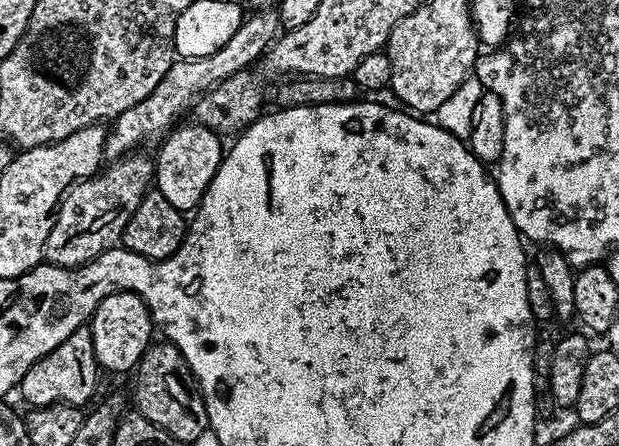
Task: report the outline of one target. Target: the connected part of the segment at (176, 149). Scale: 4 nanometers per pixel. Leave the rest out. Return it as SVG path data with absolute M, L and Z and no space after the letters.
M197 123L181 125L179 124L161 142L163 145L158 149L156 189L157 192L164 195L164 199L168 199L168 203L172 203L172 207L183 211L193 211L202 201L202 196L208 191L208 187L220 167L224 156L224 144L222 145L223 138L213 129Z

